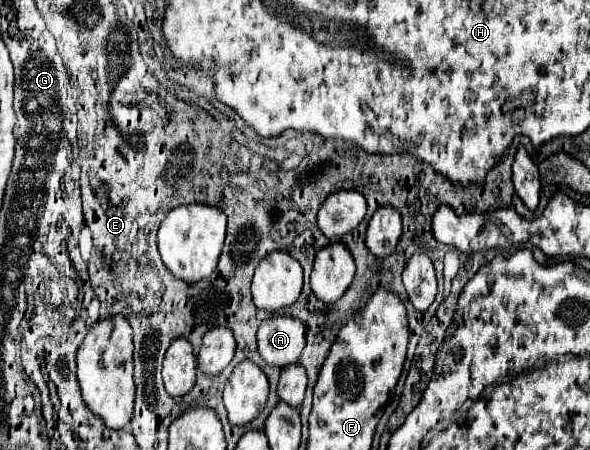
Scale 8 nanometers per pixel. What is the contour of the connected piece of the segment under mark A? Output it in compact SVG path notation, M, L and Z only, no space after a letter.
M285 315L265 319L257 331L257 345L261 357L269 365L285 367L297 363L305 347L305 333L301 333L301 321Z

